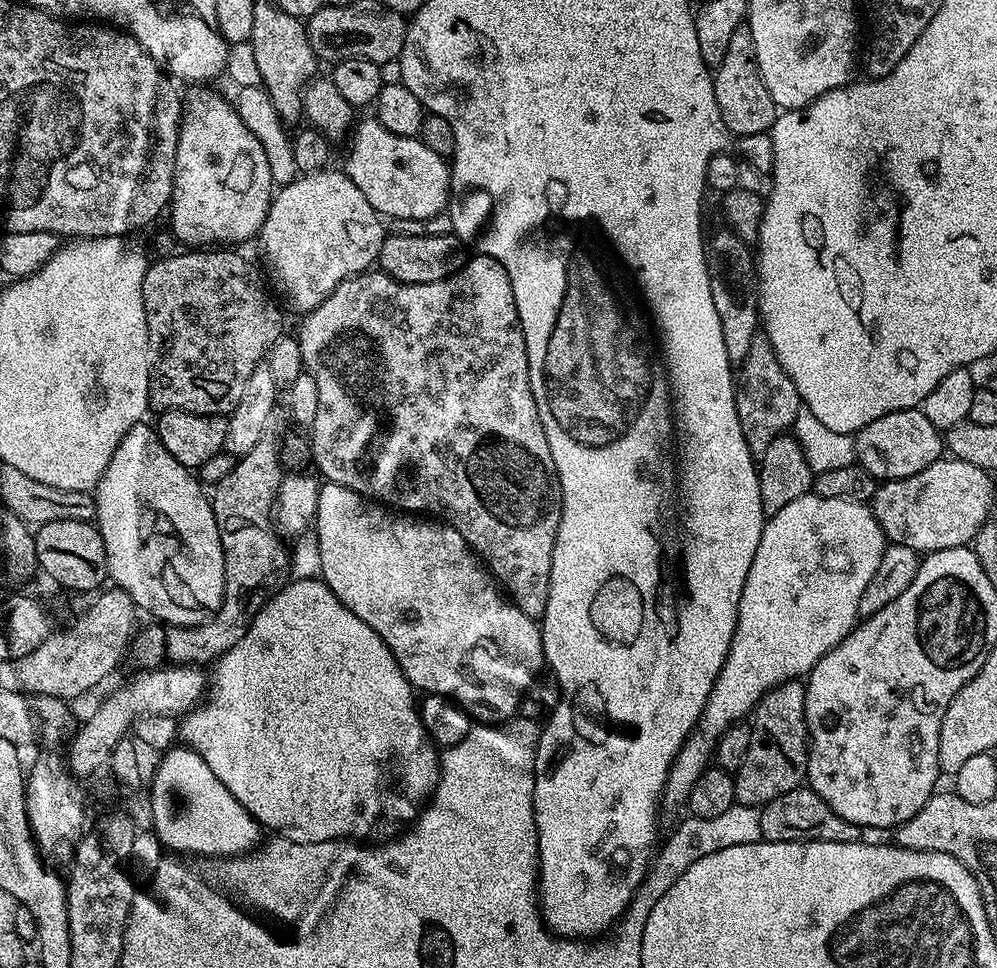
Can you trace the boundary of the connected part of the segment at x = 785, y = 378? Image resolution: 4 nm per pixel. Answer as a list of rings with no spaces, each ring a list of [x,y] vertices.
[[[763,334],[753,338],[749,353],[746,354],[743,364],[739,365],[736,405],[746,446],[756,458],[766,454],[770,442],[785,435],[791,429],[794,418],[798,418],[798,410],[802,406],[798,386],[794,386],[790,374],[782,370],[782,362],[778,362],[767,336]]]

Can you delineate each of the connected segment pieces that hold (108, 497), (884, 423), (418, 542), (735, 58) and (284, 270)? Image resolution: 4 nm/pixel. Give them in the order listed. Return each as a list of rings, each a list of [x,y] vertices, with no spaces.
[[[141,422],[118,442],[114,458],[97,482],[95,525],[106,546],[106,562],[111,583],[135,602],[141,613],[149,612],[164,626],[192,628],[220,609],[224,597],[224,555],[218,522],[214,518],[209,493],[195,480],[193,473],[158,438],[155,427]]]
[[[907,408],[894,414],[886,414],[855,433],[854,439],[857,461],[880,482],[910,478],[910,474],[926,470],[926,466],[941,459],[946,448],[941,429],[936,428],[920,408]]]
[[[324,482],[319,485],[317,494],[314,535],[320,551],[320,576],[324,583],[350,611],[358,614],[358,618],[362,618],[362,622],[366,622],[366,626],[370,626],[370,630],[374,630],[374,634],[378,634],[382,638],[382,642],[386,642],[386,646],[394,654],[402,674],[412,683],[413,689],[424,694],[447,696],[448,699],[455,700],[472,717],[473,721],[485,724],[507,722],[520,712],[522,697],[535,685],[532,683],[535,682],[540,668],[542,672],[545,667],[544,643],[540,625],[526,614],[522,614],[522,610],[518,610],[518,606],[513,604],[503,591],[496,592],[497,581],[482,563],[480,557],[473,553],[472,547],[464,541],[462,534],[458,534],[458,530],[454,530],[439,519],[425,518],[420,514],[405,514],[403,511],[393,510],[379,502],[373,502],[367,496],[359,496],[346,486]]]
[[[746,22],[740,24],[738,30],[734,30],[725,57],[714,69],[712,85],[718,110],[722,114],[722,122],[733,137],[767,133],[771,129],[773,122],[776,121],[778,109],[770,98],[770,90],[766,90],[764,79],[758,70],[754,34],[750,34],[750,26]]]
[[[325,168],[299,175],[292,183],[281,187],[273,195],[267,216],[258,233],[265,264],[263,267],[271,287],[274,290],[276,288],[277,292],[302,314],[316,309],[341,281],[367,271],[379,259],[386,235],[381,215],[376,213],[364,193],[345,171],[332,169]]]

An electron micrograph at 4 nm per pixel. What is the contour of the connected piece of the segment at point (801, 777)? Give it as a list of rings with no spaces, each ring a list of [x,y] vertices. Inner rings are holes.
[[[788,680],[776,688],[769,688],[760,703],[754,709],[750,720],[750,750],[746,750],[746,758],[742,766],[734,774],[736,781],[736,803],[763,806],[774,802],[782,794],[801,787],[808,775],[808,723],[804,720],[806,714],[806,690],[800,680]]]

